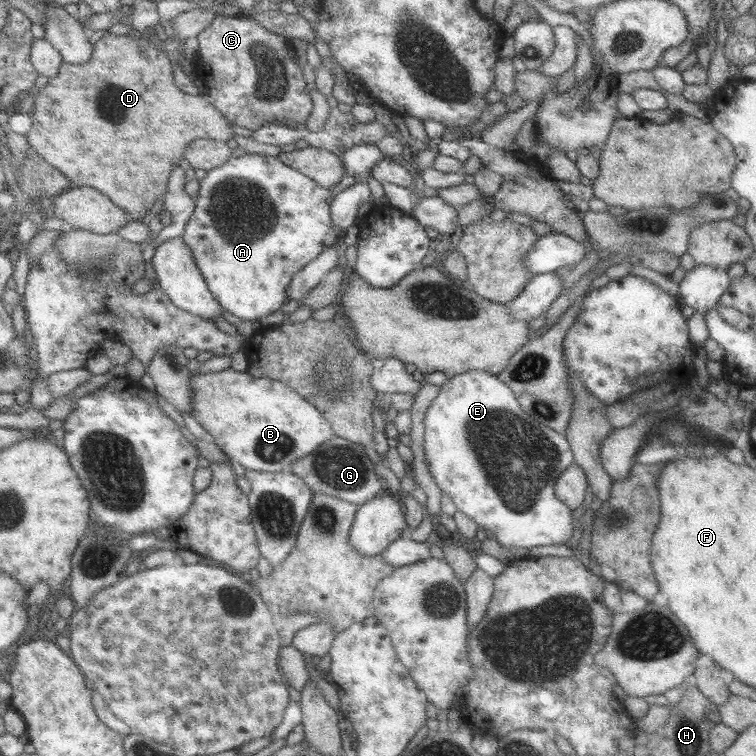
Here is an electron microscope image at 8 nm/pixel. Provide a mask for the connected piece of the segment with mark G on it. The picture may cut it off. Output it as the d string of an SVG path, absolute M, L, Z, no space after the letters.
M336 436L313 455L298 460L291 470L306 480L315 493L336 496L359 507L370 503L372 498L376 499L385 489L384 479L378 476L376 464L368 456L366 448L343 437Z

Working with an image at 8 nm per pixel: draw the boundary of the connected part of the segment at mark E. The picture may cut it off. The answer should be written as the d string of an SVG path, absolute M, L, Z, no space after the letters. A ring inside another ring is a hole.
M470 371L451 377L429 407L425 425L425 454L429 470L441 492L448 494L459 511L484 526L504 546L534 548L564 544L572 538L572 509L557 497L557 480L574 462L572 445L561 433L540 426L522 406L517 392L499 375ZM524 414L526 414L526 480L524 480Z

